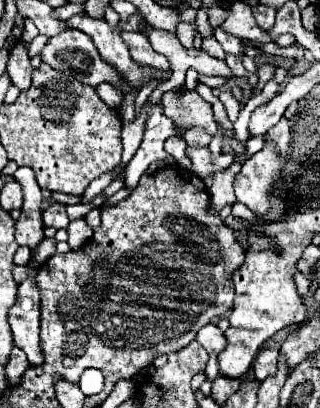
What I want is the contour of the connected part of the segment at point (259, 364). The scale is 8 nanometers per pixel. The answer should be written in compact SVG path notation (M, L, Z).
M266 347L258 353L258 357L254 359L254 375L256 379L264 381L266 377L276 375L278 369L278 351L272 347Z

